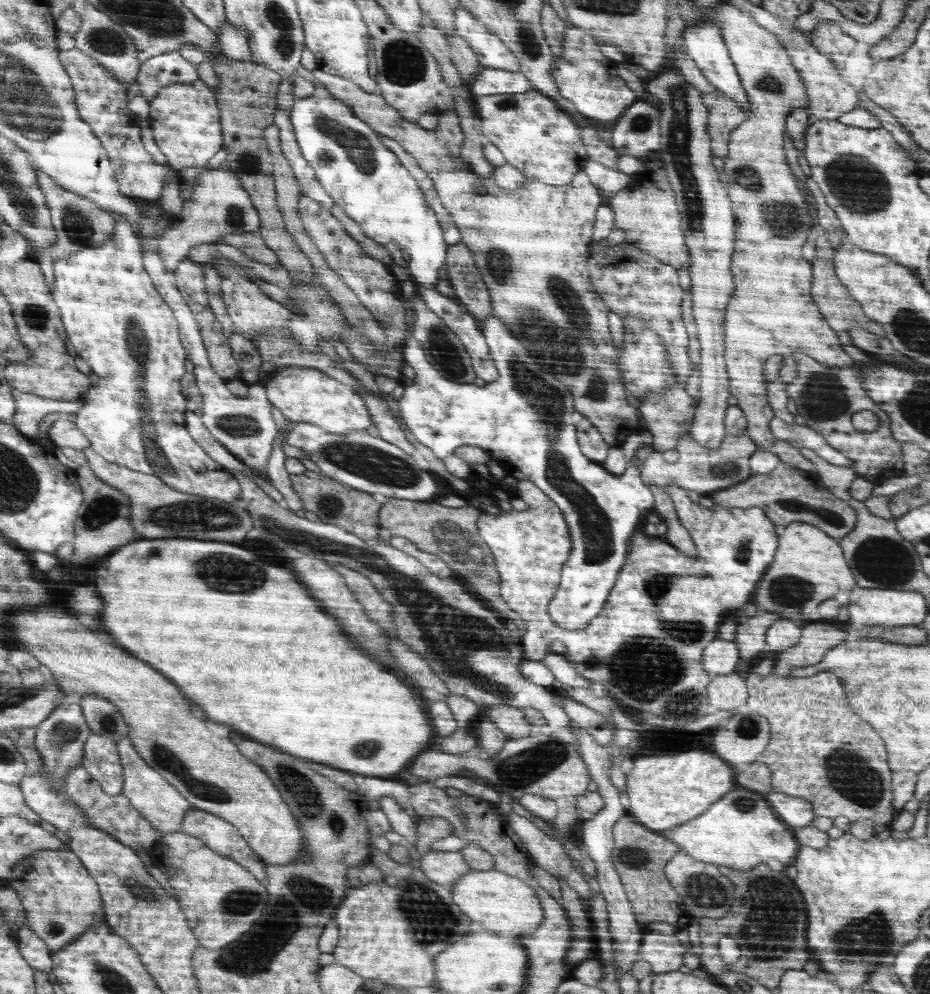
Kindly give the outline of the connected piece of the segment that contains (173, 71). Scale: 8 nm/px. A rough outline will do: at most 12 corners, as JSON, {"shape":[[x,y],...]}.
{"shape":[[175,50],[143,64],[137,80],[152,102],[167,86],[200,81]]}

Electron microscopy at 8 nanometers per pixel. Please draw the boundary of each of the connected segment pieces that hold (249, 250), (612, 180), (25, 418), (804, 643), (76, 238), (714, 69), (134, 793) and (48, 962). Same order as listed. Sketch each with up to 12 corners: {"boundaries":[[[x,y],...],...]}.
{"boundaries":[[[260,233],[230,234],[223,242],[235,246],[250,260],[280,266],[276,253]],[[592,159],[583,170],[605,200],[626,189],[631,176]],[[14,389],[13,424],[39,438],[48,414],[76,414],[83,401],[58,401]],[[808,624],[796,646],[778,653],[773,673],[818,664],[846,641],[830,624]],[[38,170],[58,246],[38,258],[50,291],[54,262],[102,246],[116,212],[60,186]],[[687,25],[687,54],[744,113],[751,102],[719,26]],[[118,746],[122,793],[164,837],[195,809],[135,747]],[[29,921],[18,930],[22,955],[32,967],[55,969],[53,950]]]}

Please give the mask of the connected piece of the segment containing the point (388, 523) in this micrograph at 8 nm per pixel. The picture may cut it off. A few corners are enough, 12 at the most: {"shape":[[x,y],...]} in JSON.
{"shape":[[388,496],[380,522],[436,555],[502,618],[500,594],[485,510]]}

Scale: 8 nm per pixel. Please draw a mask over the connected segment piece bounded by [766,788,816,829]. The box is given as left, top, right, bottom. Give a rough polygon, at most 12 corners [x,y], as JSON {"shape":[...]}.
{"shape":[[769,790],[768,802],[793,828],[811,825],[811,802]]}

